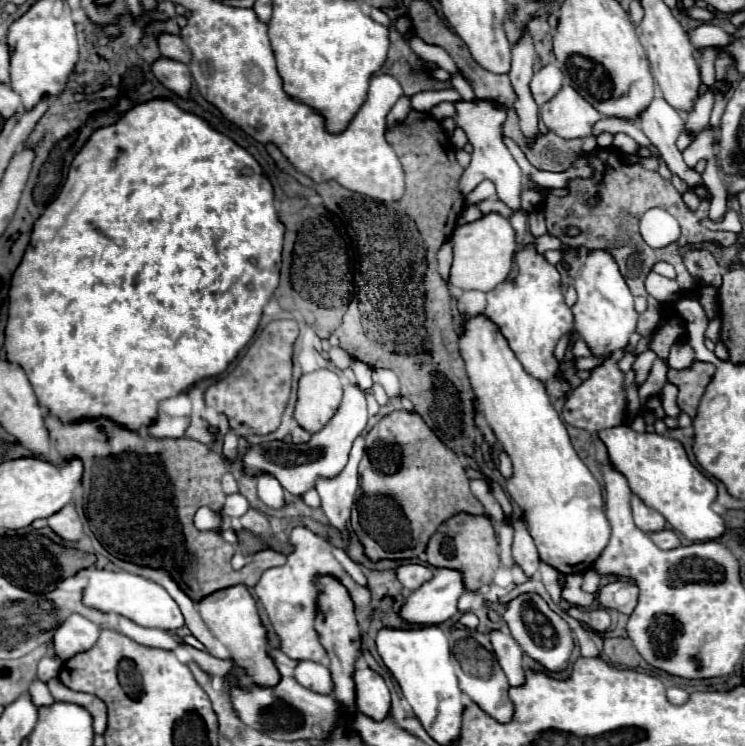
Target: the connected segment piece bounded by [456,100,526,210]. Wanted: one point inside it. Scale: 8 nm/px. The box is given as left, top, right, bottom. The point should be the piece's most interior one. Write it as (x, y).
(481, 121)

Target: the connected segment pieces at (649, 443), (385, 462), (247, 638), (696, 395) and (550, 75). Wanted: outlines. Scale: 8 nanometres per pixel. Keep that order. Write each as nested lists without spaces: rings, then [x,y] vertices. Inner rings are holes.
[[[628,424],[600,430],[598,438],[604,442],[614,470],[626,476],[630,490],[646,506],[658,510],[674,530],[690,542],[704,542],[722,536],[724,522],[710,508],[716,498],[716,486],[696,466],[692,466],[678,440],[648,432],[638,434]]]
[[[396,410],[384,416],[368,434],[366,434],[366,456],[358,468],[360,482],[360,498],[354,504],[352,512],[352,530],[364,546],[364,554],[372,560],[414,560],[418,558],[430,540],[430,536],[438,530],[442,522],[448,518],[466,512],[472,516],[488,516],[484,506],[470,492],[468,476],[458,456],[438,440],[438,436],[426,426],[426,422],[418,414],[408,414],[406,410]]]
[[[232,586],[220,592],[214,592],[206,596],[202,602],[196,604],[200,610],[200,616],[204,624],[210,628],[210,632],[230,650],[236,666],[244,668],[246,676],[262,688],[276,686],[280,682],[280,672],[272,660],[270,644],[268,644],[268,630],[264,628],[256,602],[246,586]]]
[[[694,362],[690,370],[670,370],[668,380],[680,388],[678,406],[690,418],[696,416],[700,398],[704,396],[704,390],[710,384],[714,372],[716,372],[716,366],[704,364],[704,362]]]
[[[548,64],[544,68],[540,68],[530,82],[530,92],[532,98],[538,106],[542,106],[544,102],[548,102],[550,98],[556,96],[556,92],[562,88],[564,84],[564,76],[562,70],[558,70],[556,64]]]

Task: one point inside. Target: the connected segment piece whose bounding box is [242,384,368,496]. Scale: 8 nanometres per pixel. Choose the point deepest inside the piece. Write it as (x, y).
(296, 466)

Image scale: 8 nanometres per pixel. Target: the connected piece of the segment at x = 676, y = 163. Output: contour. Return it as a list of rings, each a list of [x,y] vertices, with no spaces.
[[[654,98],[654,102],[642,112],[638,126],[658,148],[662,162],[668,166],[668,170],[682,178],[690,188],[694,188],[694,194],[700,200],[712,200],[712,194],[704,186],[702,174],[690,168],[684,162],[682,152],[676,148],[676,140],[684,130],[684,122],[680,114],[664,98]]]

